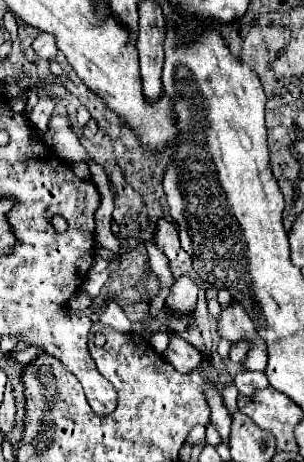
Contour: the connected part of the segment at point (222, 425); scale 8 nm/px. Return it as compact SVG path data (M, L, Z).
M211 390L211 394L207 394L211 398L211 424L217 428L217 432L221 434L223 442L228 444L229 432L231 432L232 418L221 400L221 394L217 390Z

